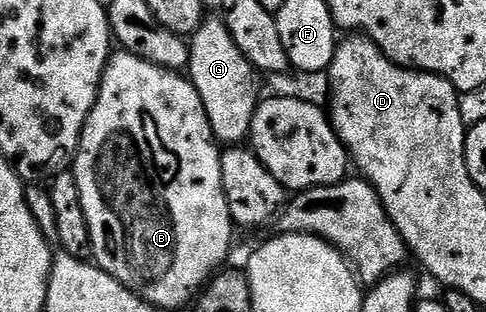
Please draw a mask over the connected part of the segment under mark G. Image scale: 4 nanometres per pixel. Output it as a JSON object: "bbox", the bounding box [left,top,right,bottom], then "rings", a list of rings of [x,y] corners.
{"bbox":[188,16,260,144],"rings":[[[210,16],[189,39],[190,65],[188,77],[204,100],[204,112],[210,121],[215,139],[222,144],[238,144],[250,133],[252,116],[260,101],[256,71],[236,48],[236,40],[228,32],[221,17]]]}

